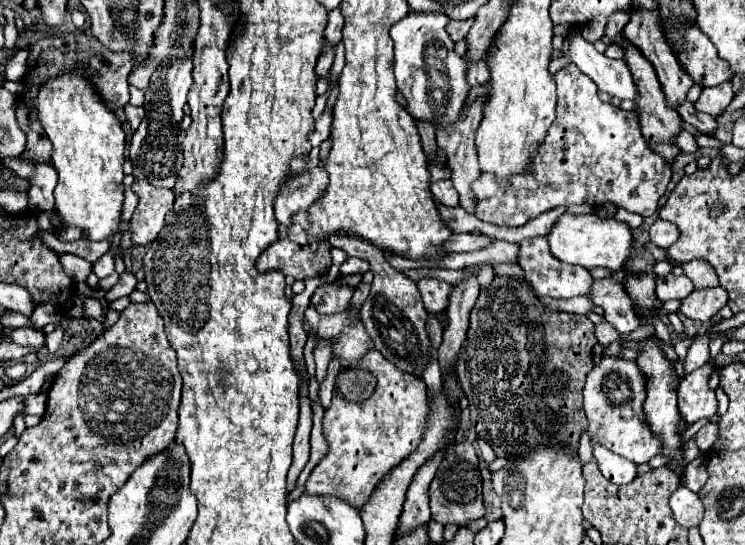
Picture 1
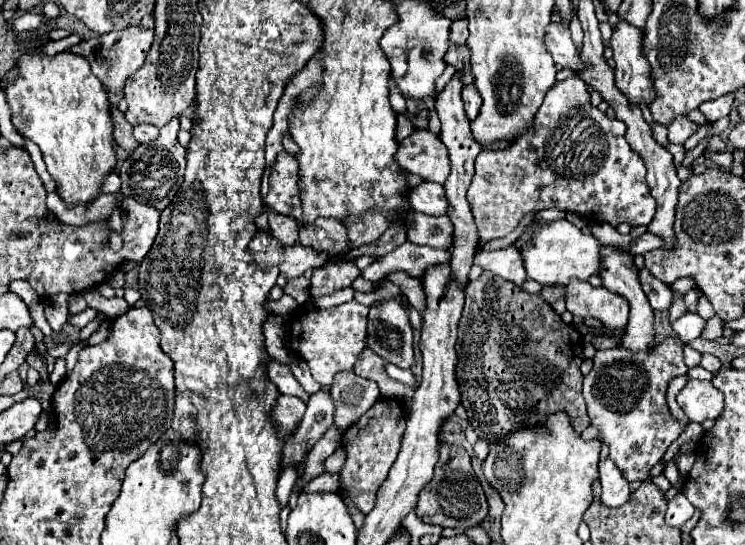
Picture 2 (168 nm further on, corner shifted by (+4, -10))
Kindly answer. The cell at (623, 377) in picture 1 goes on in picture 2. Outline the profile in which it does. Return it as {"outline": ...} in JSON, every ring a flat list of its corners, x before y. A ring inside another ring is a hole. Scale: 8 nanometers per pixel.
{"outline":[[673,338,655,344,647,354,633,354,619,346,593,356,593,370,583,380,587,414,591,426,601,430,603,442,609,446,609,458,629,482,647,480,649,470,683,432,683,426,671,416,665,402,669,380,681,374,687,374,683,344]]}

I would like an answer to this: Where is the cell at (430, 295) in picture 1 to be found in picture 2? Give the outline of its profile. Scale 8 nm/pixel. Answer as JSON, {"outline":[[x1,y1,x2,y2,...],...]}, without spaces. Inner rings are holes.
{"outline":[[395,272,395,274,389,274,389,280,401,288,401,292,405,294,405,298,409,300,409,304,415,310,419,310,419,312,427,310,425,290,423,290,423,282,419,278,411,278,405,272]]}

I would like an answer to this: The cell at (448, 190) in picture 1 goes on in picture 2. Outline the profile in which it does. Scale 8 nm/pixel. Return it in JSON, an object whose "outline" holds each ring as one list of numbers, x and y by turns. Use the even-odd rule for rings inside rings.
{"outline":[[423,182,415,186,409,194,409,202,411,202,411,210,431,214,431,216,447,214,447,208,449,208,443,186,435,182]]}

